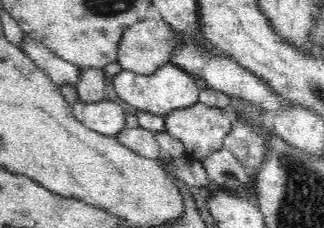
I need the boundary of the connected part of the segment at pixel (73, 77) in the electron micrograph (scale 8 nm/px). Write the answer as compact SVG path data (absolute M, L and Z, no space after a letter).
M26 36L23 49L28 59L36 66L44 70L44 73L58 86L75 85L80 79L80 68L77 65L58 57L51 49L44 44Z

